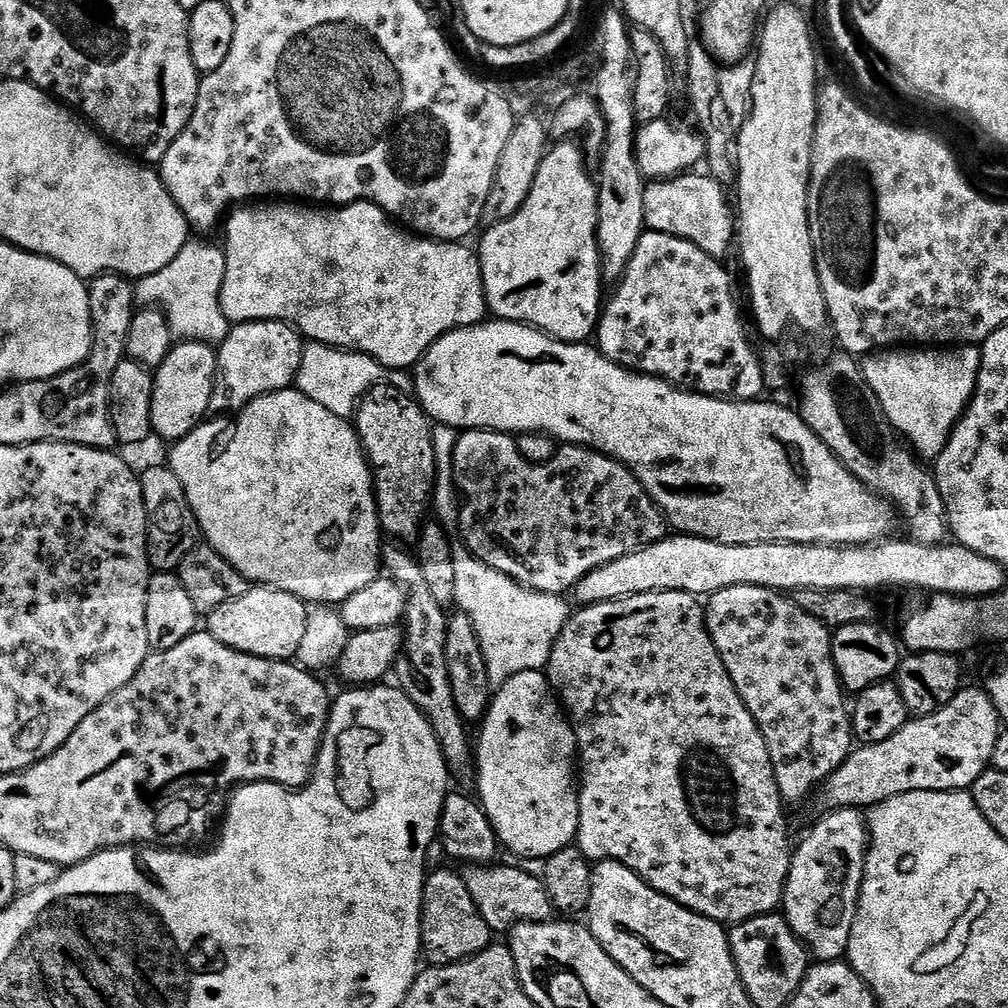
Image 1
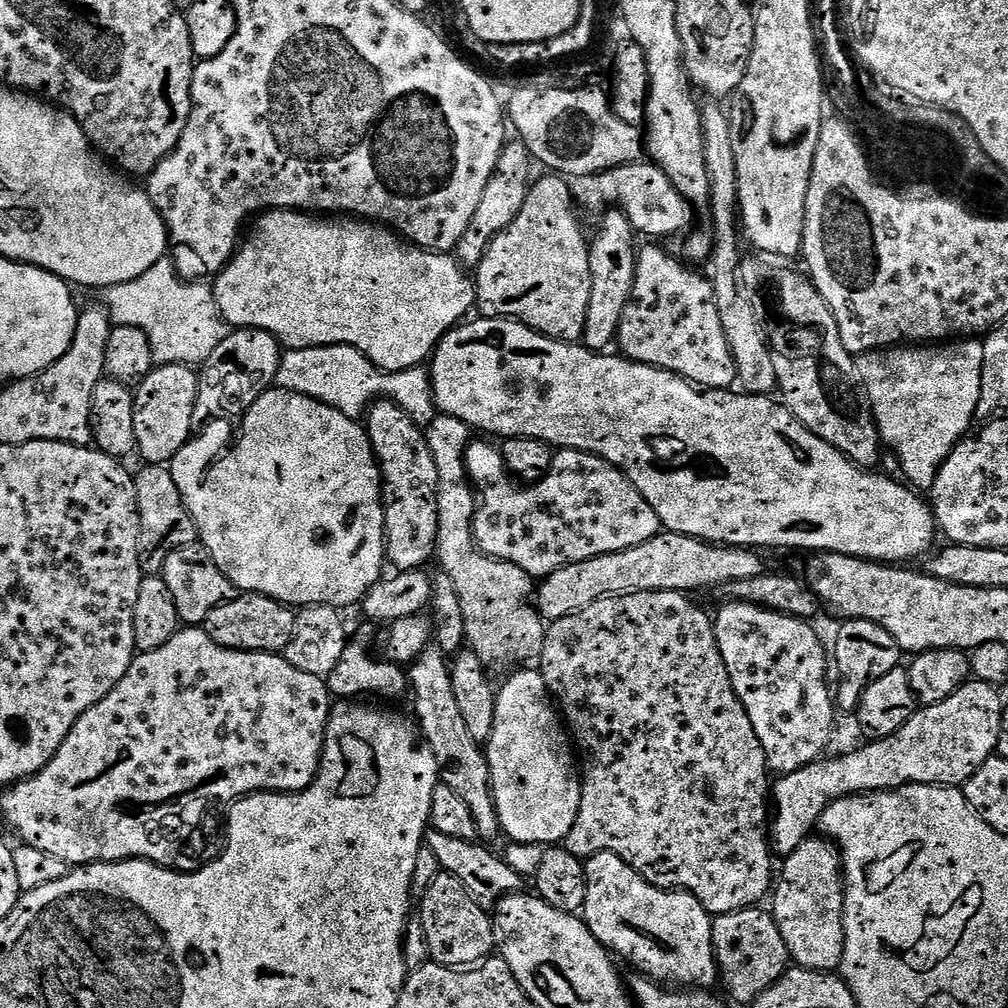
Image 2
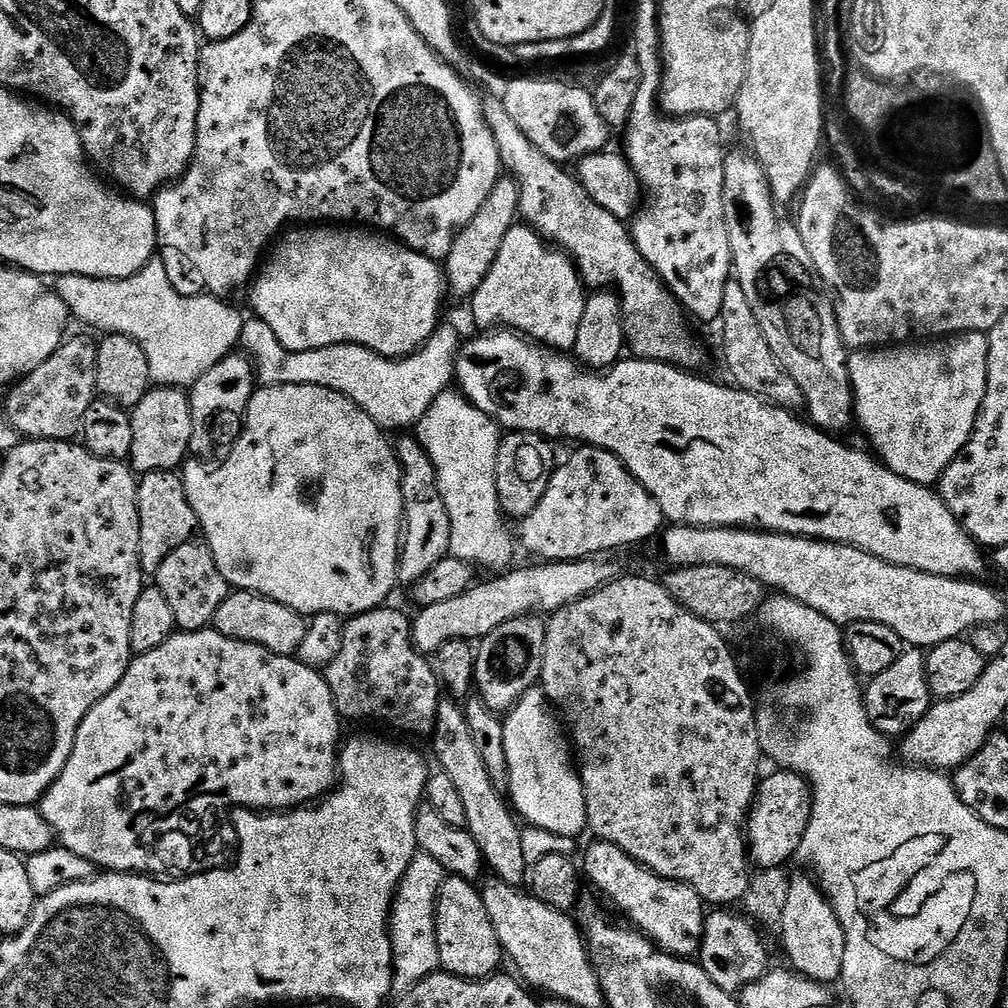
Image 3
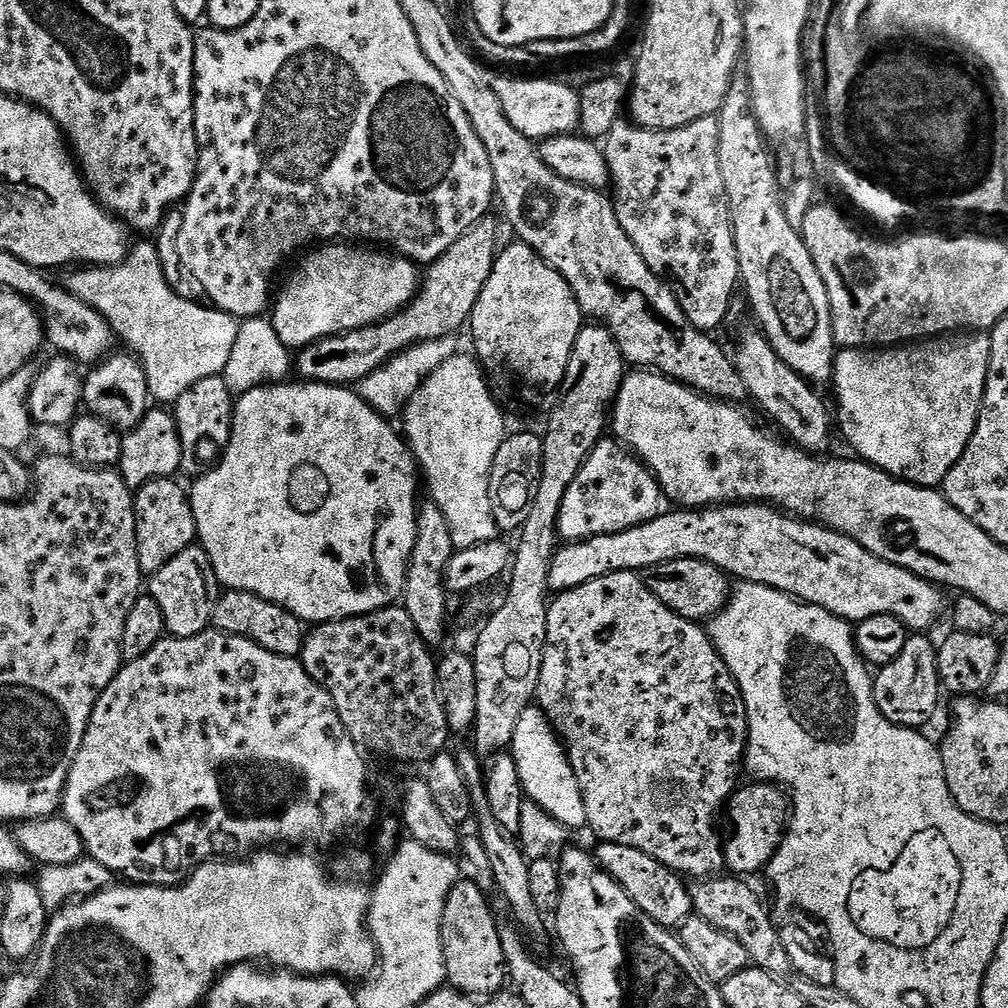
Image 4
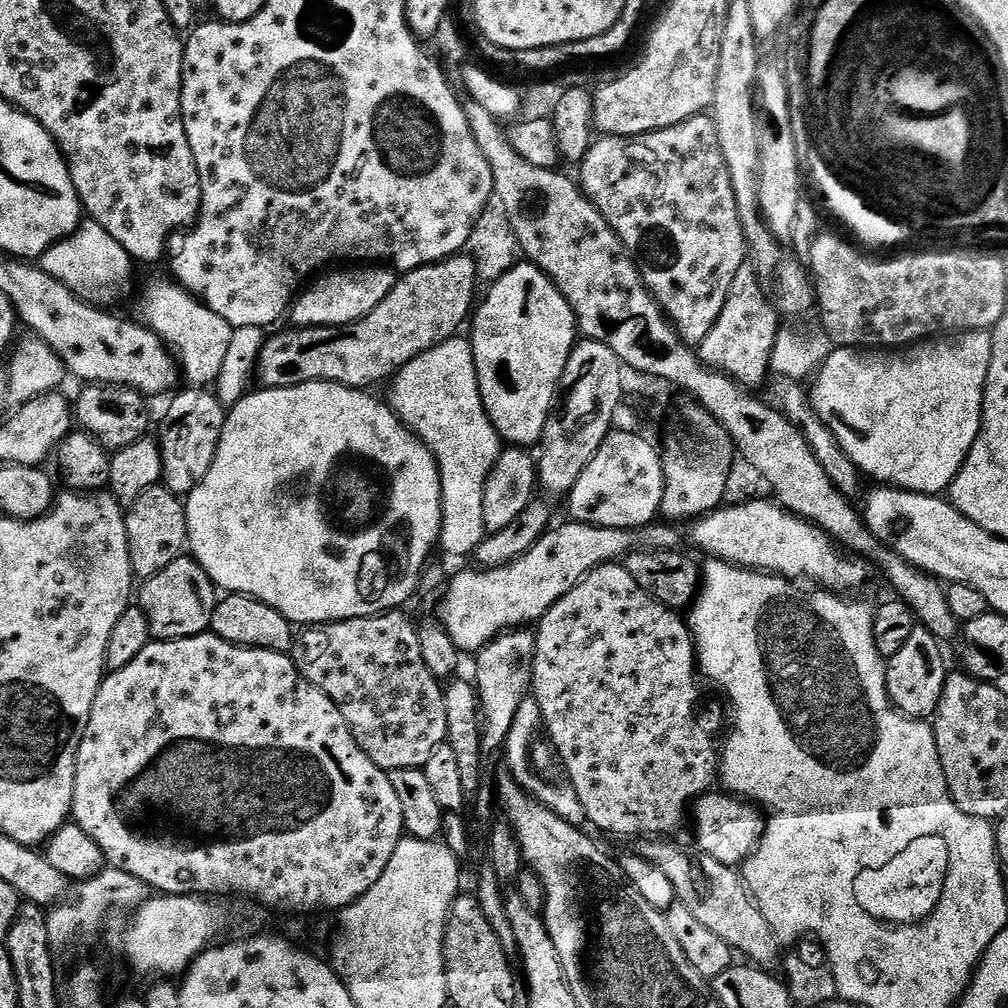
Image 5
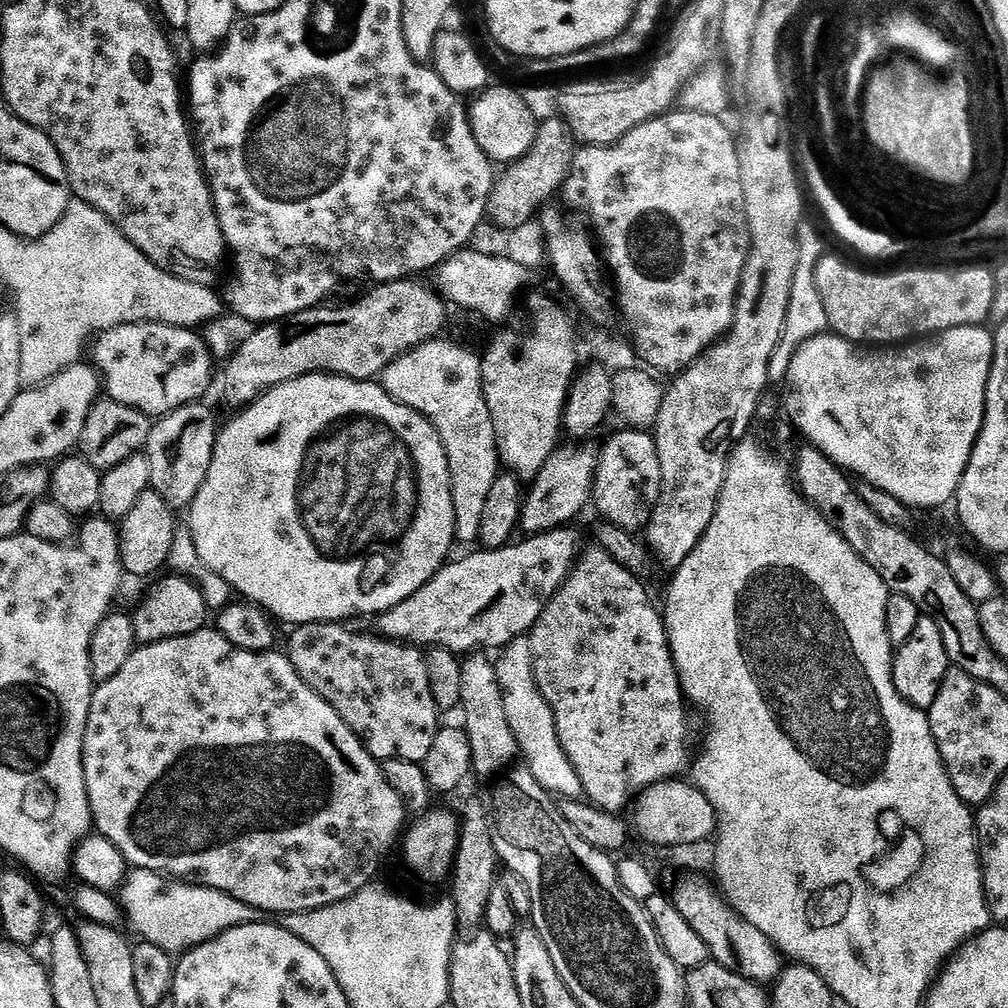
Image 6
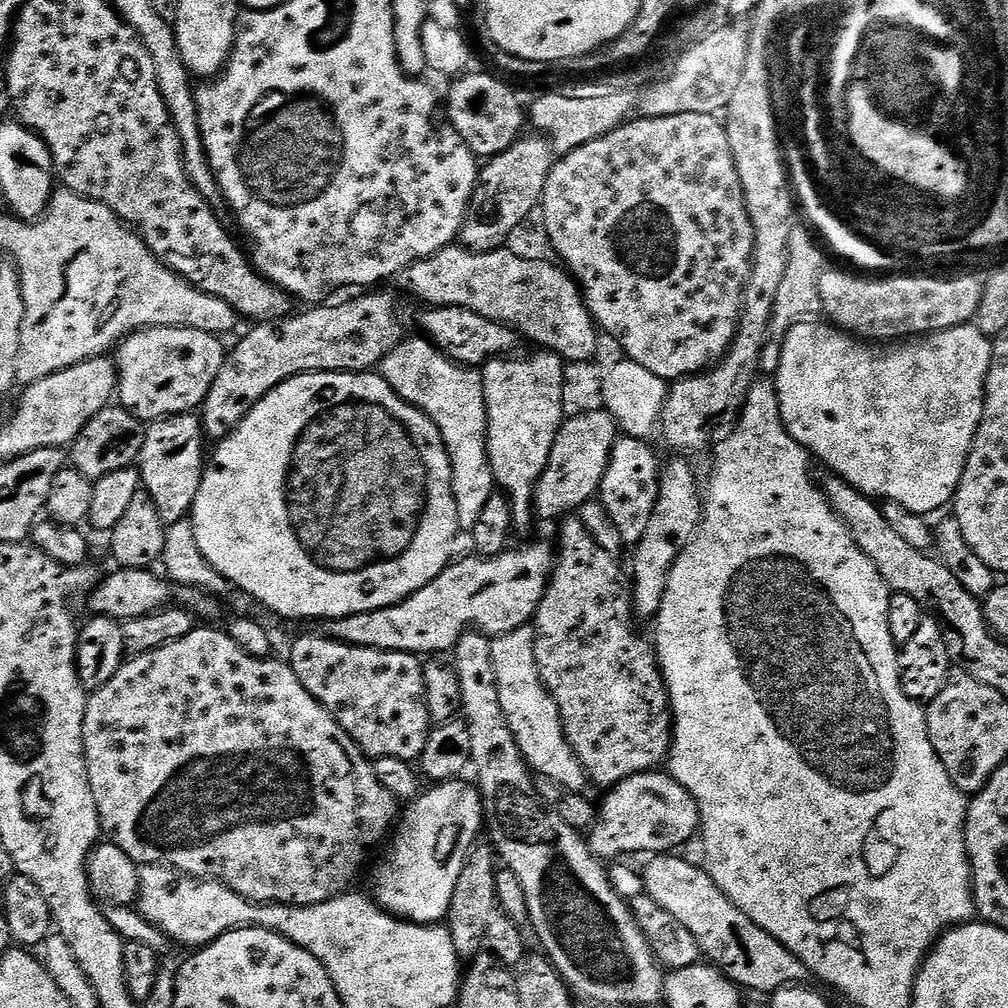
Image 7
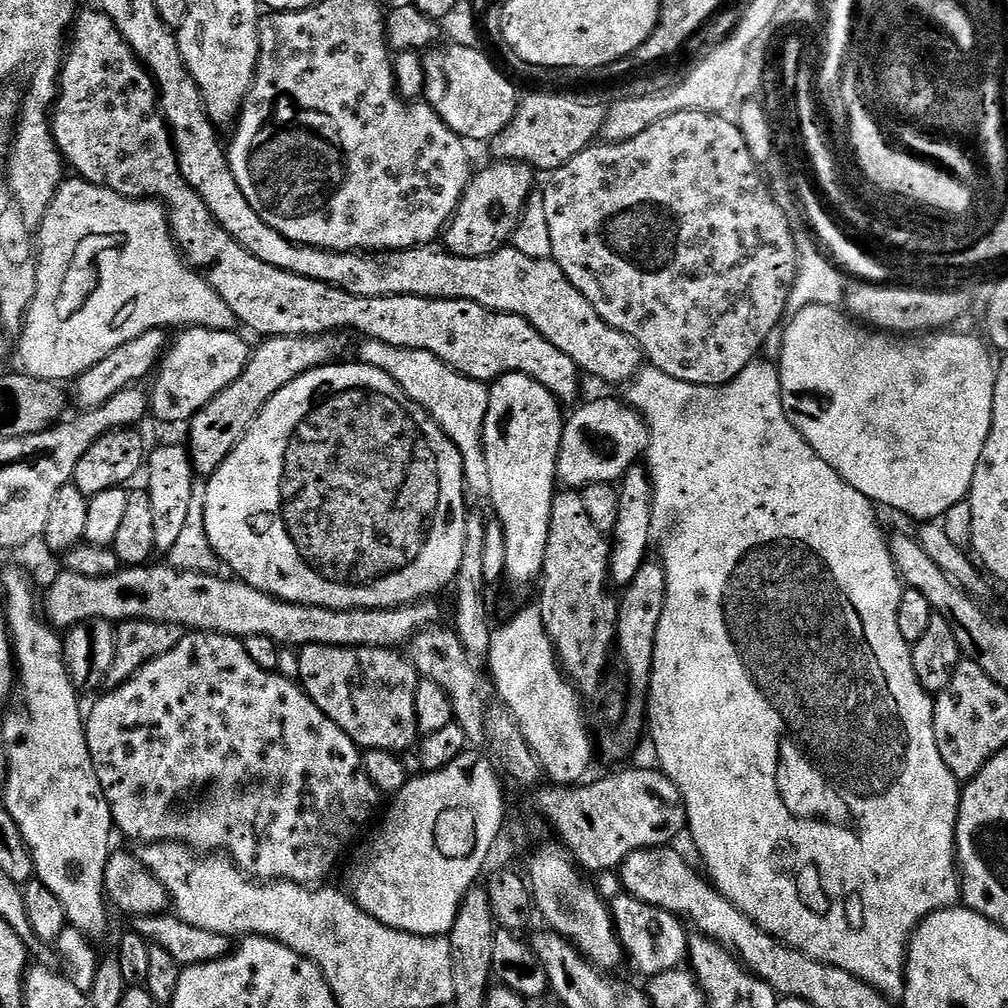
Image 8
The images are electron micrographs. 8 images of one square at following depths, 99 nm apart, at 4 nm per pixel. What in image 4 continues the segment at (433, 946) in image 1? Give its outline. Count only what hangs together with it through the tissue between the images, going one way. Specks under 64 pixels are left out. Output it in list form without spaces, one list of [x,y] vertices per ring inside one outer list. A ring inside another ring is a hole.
[[[459,879],[446,898],[446,910],[442,910],[442,950],[446,966],[446,980],[457,992],[466,996],[487,998],[503,989],[506,973],[499,938],[500,924],[488,905],[489,893],[478,890],[474,882]]]

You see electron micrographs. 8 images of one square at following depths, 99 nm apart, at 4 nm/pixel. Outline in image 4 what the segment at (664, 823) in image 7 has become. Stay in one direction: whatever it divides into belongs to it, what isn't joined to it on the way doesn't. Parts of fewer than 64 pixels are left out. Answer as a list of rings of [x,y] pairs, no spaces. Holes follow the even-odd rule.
[[[751,782],[745,786],[737,787],[732,793],[732,799],[726,805],[726,817],[728,816],[728,836],[724,840],[724,863],[727,871],[737,878],[752,878],[755,872],[763,873],[774,854],[784,841],[784,833],[788,831],[790,819],[790,800],[785,789],[767,782]]]

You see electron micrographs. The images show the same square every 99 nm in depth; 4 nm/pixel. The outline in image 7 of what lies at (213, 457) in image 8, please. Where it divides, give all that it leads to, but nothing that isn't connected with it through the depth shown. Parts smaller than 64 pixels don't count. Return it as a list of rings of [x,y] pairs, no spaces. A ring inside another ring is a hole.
[[[384,290],[373,291],[376,292],[373,296],[360,296],[357,300],[336,304],[333,308],[312,306],[304,310],[308,312],[297,311],[282,320],[266,320],[252,326],[237,342],[236,349],[227,353],[223,371],[228,374],[236,372],[232,380],[216,380],[203,402],[202,423],[205,437],[212,442],[225,440],[241,424],[248,410],[263,400],[266,394],[270,394],[270,390],[303,372],[367,372],[379,366],[384,361],[384,355],[398,346],[406,336],[400,325],[400,312],[396,309],[395,298],[388,292],[380,291]]]

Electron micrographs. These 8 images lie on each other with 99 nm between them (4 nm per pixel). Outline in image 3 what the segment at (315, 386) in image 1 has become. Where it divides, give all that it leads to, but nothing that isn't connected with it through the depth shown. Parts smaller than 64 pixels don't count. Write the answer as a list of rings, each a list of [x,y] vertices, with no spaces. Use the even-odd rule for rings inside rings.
[[[248,318],[242,326],[239,347],[256,370],[257,385],[269,388],[309,384],[329,388],[354,401],[380,428],[399,433],[419,424],[436,399],[449,391],[456,375],[462,339],[444,322],[420,351],[403,358],[379,356],[357,344],[335,344],[309,352],[295,352],[286,350],[286,346],[274,338],[274,330],[270,330],[266,322]]]

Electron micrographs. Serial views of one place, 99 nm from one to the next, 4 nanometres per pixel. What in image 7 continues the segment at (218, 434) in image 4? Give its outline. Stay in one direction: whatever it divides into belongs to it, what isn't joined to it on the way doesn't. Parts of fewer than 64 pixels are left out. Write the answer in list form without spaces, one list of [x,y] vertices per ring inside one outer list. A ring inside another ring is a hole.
[[[196,414],[168,416],[147,425],[146,442],[138,461],[143,491],[150,494],[165,526],[189,519],[206,467],[206,437]]]

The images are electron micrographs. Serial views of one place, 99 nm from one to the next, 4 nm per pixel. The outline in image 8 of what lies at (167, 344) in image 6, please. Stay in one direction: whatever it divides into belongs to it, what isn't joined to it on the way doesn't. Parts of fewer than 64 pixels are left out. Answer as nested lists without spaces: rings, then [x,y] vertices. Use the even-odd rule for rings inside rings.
[[[187,327],[183,329],[171,341],[168,348],[158,364],[153,382],[153,388],[150,388],[149,405],[151,415],[156,416],[162,422],[170,424],[187,423],[192,416],[208,405],[210,401],[221,393],[226,386],[230,386],[244,372],[245,366],[251,356],[251,347],[247,345],[240,334],[230,331],[210,330],[209,328]]]

